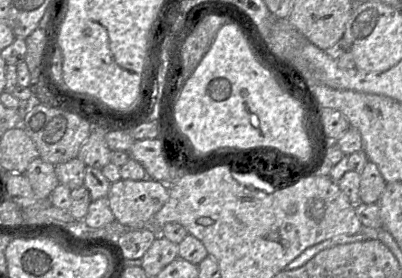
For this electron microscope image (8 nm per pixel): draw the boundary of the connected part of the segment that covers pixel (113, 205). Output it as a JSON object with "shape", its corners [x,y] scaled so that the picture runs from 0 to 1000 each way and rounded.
{"shape":[[[373,640],[353,647],[299,644],[276,658],[266,701],[274,752],[294,802],[318,820],[361,820],[381,777],[420,716],[420,669]]]}

